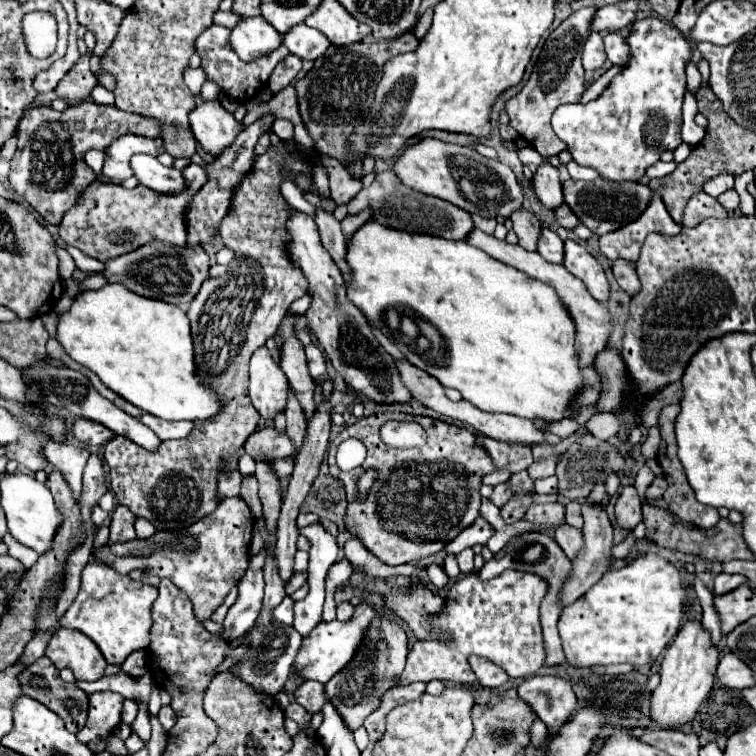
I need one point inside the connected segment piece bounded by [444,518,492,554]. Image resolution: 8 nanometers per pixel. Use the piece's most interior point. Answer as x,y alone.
480,531

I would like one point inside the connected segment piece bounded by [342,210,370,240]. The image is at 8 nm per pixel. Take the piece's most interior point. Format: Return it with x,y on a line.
350,224

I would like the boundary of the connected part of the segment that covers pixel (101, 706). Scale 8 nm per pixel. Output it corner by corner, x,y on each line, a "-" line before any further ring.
96,692
88,696
88,720
86,726
76,734
80,742
88,742
94,738
106,738
110,730
120,724
124,696
116,692

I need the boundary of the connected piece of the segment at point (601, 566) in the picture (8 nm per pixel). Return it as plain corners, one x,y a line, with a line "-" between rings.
582,504
582,514
584,514
584,550
580,550
580,554
572,560
572,578
568,578
568,582
564,582
564,590
560,590
560,606
570,606
572,602
576,602
576,598
584,596
588,592
588,588
594,586
594,582
598,582
602,578
602,574
606,572
606,568
614,562
610,558
610,548
612,548
612,524
608,520
606,508
604,506
590,506
590,504

